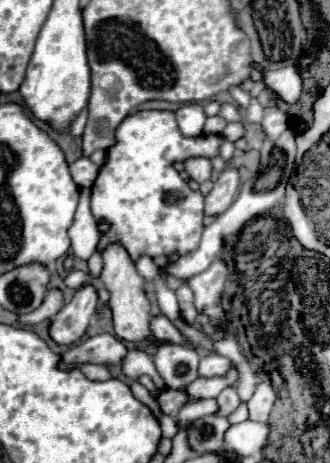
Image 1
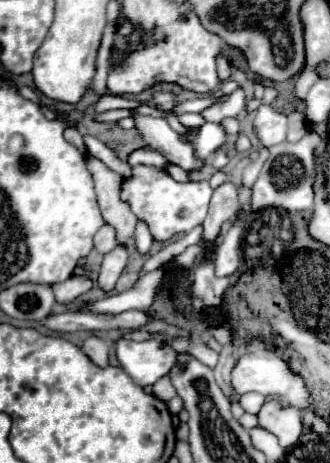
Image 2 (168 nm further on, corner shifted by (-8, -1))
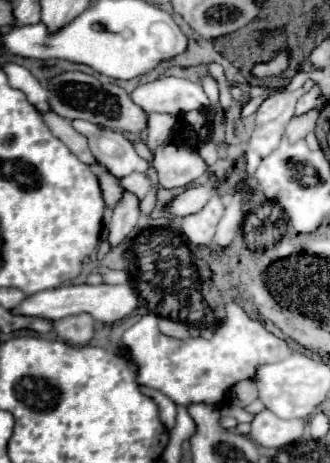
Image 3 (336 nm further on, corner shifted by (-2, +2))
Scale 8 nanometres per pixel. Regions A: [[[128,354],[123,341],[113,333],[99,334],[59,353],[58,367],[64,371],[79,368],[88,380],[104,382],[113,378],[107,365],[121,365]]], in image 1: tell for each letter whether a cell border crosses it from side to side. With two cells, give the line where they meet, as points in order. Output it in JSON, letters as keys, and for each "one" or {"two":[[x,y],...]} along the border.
{"A":{"two":[[106,365],[85,362],[78,367]]}}

